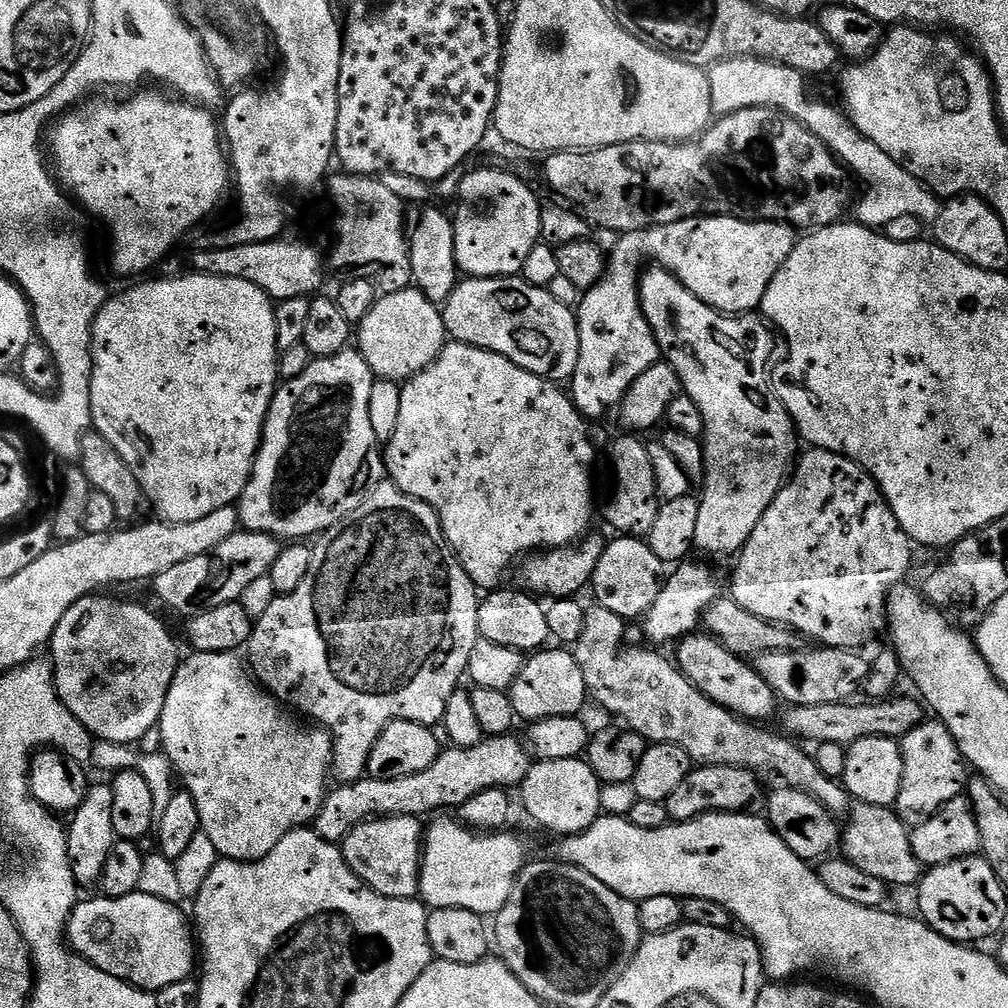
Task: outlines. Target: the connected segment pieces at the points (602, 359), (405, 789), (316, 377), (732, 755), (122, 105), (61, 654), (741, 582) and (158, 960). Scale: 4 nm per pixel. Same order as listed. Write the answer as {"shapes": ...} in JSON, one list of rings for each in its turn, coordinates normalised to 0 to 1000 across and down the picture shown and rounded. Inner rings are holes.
{"shapes":[[[[695,212],[686,218],[618,231],[607,250],[605,246],[599,277],[574,295],[571,322],[575,328],[575,354],[565,378],[565,392],[576,413],[587,418],[598,411],[599,405],[610,406],[617,399],[619,389],[625,387],[629,375],[645,367],[645,363],[656,356],[655,343],[635,309],[635,275],[640,265],[639,258],[647,258],[643,260],[650,260],[672,274],[677,284],[681,284],[681,288],[700,304],[719,312],[746,312],[753,307],[768,272],[772,272],[780,256],[784,256],[791,237],[791,227],[784,222],[774,222],[771,218],[739,218],[725,212]]],[[[508,728],[486,730],[469,742],[441,741],[437,751],[423,760],[423,764],[415,764],[415,768],[407,768],[403,772],[362,772],[349,778],[330,781],[322,789],[321,799],[313,809],[312,823],[319,831],[339,835],[353,818],[362,813],[372,813],[378,810],[428,811],[430,808],[439,807],[437,806],[439,802],[455,804],[463,794],[470,792],[470,788],[478,788],[478,784],[511,783],[520,777],[530,754],[521,735],[511,734],[510,731]]],[[[342,347],[330,353],[311,356],[295,377],[279,380],[275,384],[275,402],[294,401],[290,430],[286,433],[286,449],[282,452],[282,465],[270,476],[270,444],[276,443],[278,437],[267,432],[264,438],[259,439],[257,462],[251,464],[250,474],[236,497],[238,519],[245,527],[259,528],[282,538],[302,538],[307,535],[305,532],[313,532],[324,524],[332,525],[336,516],[344,517],[373,487],[383,472],[383,456],[379,451],[378,438],[371,431],[371,423],[367,423],[370,376],[367,363],[359,351],[355,347]]],[[[594,601],[584,602],[581,606],[581,621],[577,621],[577,633],[569,640],[569,650],[573,661],[577,661],[577,673],[581,673],[584,691],[592,694],[603,706],[612,710],[612,715],[618,716],[628,726],[638,730],[647,738],[664,738],[677,740],[681,748],[685,748],[688,759],[703,762],[704,760],[724,760],[725,762],[770,762],[774,769],[773,777],[779,782],[796,784],[796,788],[804,788],[827,812],[840,811],[847,795],[841,789],[833,774],[824,774],[810,758],[809,749],[797,746],[795,739],[789,733],[769,730],[761,726],[761,721],[733,711],[723,702],[709,698],[700,688],[696,688],[680,673],[678,667],[666,654],[658,651],[658,646],[647,641],[626,643],[619,639],[619,623],[621,617],[613,609]]],[[[139,91],[136,93],[136,95],[129,96],[128,99],[115,100],[115,99],[95,99],[96,97],[87,97],[84,98],[82,101],[76,103],[74,107],[64,111],[63,114],[59,116],[59,118],[57,118],[55,122],[51,124],[50,127],[50,139],[52,135],[52,151],[50,147],[50,163],[51,166],[54,168],[55,178],[59,180],[59,182],[63,184],[63,186],[66,188],[68,191],[70,191],[70,193],[73,195],[74,201],[78,203],[80,207],[82,207],[81,205],[83,205],[85,209],[92,210],[92,212],[95,213],[96,216],[99,217],[100,220],[103,221],[104,224],[107,225],[109,229],[111,229],[111,238],[113,241],[115,241],[115,247],[113,247],[111,250],[111,258],[113,261],[115,261],[115,266],[117,269],[120,270],[121,273],[135,274],[131,276],[142,275],[139,273],[141,273],[142,270],[149,269],[150,266],[156,265],[155,267],[158,267],[160,263],[162,263],[164,259],[166,259],[168,255],[172,253],[171,245],[173,245],[174,242],[177,241],[178,238],[181,237],[182,234],[186,232],[186,230],[192,229],[193,226],[196,225],[197,222],[200,221],[201,218],[204,217],[205,214],[208,213],[209,210],[212,209],[213,206],[217,204],[218,197],[220,197],[221,194],[225,192],[225,190],[228,190],[228,188],[231,186],[232,183],[230,168],[228,166],[227,160],[224,158],[224,147],[223,144],[220,142],[220,127],[219,124],[216,122],[215,116],[213,119],[213,117],[210,116],[208,112],[206,112],[209,110],[207,110],[205,106],[196,103],[191,103],[182,97],[175,98],[172,97],[170,94],[167,95],[162,95],[162,93],[159,91]]],[[[111,589],[83,591],[62,609],[62,617],[58,617],[50,636],[50,654],[56,688],[62,692],[65,704],[69,704],[69,708],[73,708],[95,734],[131,740],[136,737],[134,734],[141,733],[150,722],[152,725],[158,719],[165,700],[165,688],[181,658],[181,650],[166,621],[149,604],[107,590]]],[[[803,443],[801,447],[799,452],[797,449],[789,457],[784,475],[768,494],[768,498],[764,498],[764,502],[760,506],[760,510],[756,510],[752,522],[748,522],[748,530],[744,530],[744,534],[734,545],[732,555],[729,557],[729,559],[731,558],[730,564],[726,567],[724,591],[725,594],[732,597],[732,601],[736,601],[736,605],[742,605],[744,609],[750,609],[752,613],[763,615],[765,619],[777,619],[778,622],[786,624],[795,632],[803,631],[804,634],[810,635],[806,637],[811,640],[819,643],[853,645],[856,644],[856,639],[863,638],[873,626],[875,628],[878,626],[883,588],[900,576],[897,574],[900,573],[901,566],[905,563],[907,540],[894,526],[891,514],[887,514],[885,504],[877,497],[877,491],[873,489],[873,483],[865,477],[864,472],[857,465],[851,463],[846,456],[832,452],[830,448],[820,448],[807,443]]],[[[133,884],[121,891],[80,892],[65,914],[65,933],[72,944],[88,952],[94,960],[118,972],[126,972],[134,980],[142,980],[152,986],[173,974],[181,974],[191,967],[192,925],[188,913],[182,909],[176,898],[149,887]]]]}

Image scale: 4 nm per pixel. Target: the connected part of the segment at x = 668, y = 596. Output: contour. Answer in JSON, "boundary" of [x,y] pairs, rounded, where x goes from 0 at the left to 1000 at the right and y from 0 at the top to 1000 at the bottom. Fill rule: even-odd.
{"boundary":[[[684,554],[668,563],[662,568],[657,585],[653,589],[653,597],[645,601],[645,605],[637,612],[639,631],[644,640],[659,641],[662,635],[674,637],[680,631],[686,631],[695,622],[698,606],[715,594],[714,571],[697,555]]]}

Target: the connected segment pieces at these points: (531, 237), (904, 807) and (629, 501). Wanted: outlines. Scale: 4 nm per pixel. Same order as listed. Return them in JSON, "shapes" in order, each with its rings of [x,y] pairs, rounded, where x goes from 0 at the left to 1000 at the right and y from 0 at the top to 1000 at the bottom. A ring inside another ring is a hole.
{"shapes":[[[[476,167],[473,171],[468,171],[456,183],[456,207],[450,210],[450,221],[452,226],[452,259],[455,262],[455,269],[468,276],[478,274],[511,274],[515,275],[520,269],[520,261],[526,253],[526,248],[537,241],[538,231],[536,228],[536,207],[537,199],[532,199],[532,194],[515,179],[512,175],[507,175],[504,171],[495,171],[492,167]]],[[[925,712],[912,718],[903,728],[892,735],[897,759],[895,760],[895,784],[891,784],[891,792],[887,805],[898,817],[908,819],[919,815],[932,802],[938,800],[958,782],[958,755],[942,724],[932,714]]],[[[615,431],[607,440],[603,452],[607,455],[607,493],[599,504],[599,516],[615,532],[642,534],[653,515],[656,502],[655,487],[649,474],[649,462],[645,462],[643,440],[634,432]]]]}

